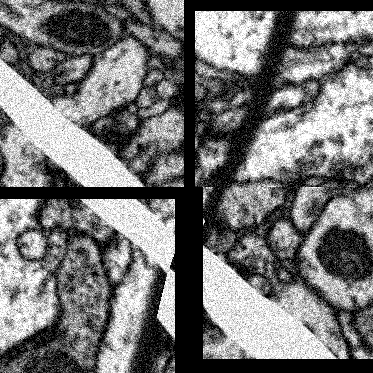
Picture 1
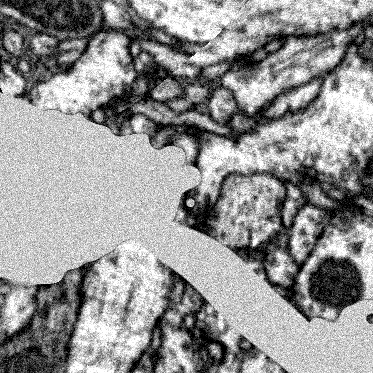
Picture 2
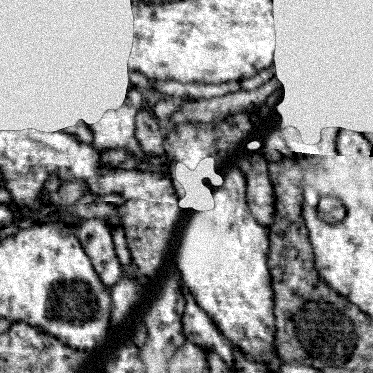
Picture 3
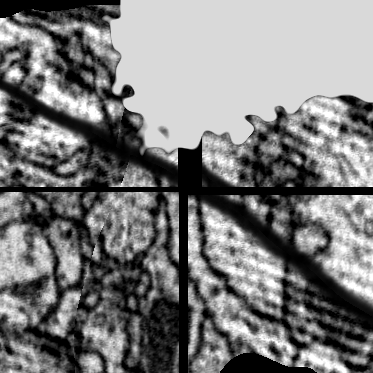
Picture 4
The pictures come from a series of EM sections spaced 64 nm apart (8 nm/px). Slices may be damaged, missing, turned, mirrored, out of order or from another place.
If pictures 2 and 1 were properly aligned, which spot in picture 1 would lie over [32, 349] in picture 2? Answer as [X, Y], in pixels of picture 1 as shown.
[59, 346]

